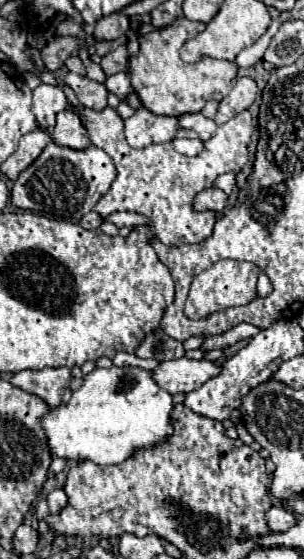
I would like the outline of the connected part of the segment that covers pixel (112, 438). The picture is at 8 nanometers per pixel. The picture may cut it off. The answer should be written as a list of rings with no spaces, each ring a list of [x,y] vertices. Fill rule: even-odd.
[[[131,366],[95,368],[67,404],[43,418],[53,456],[67,460],[93,460],[109,466],[131,458],[137,450],[163,444],[173,434],[173,396],[157,386],[151,370]]]

